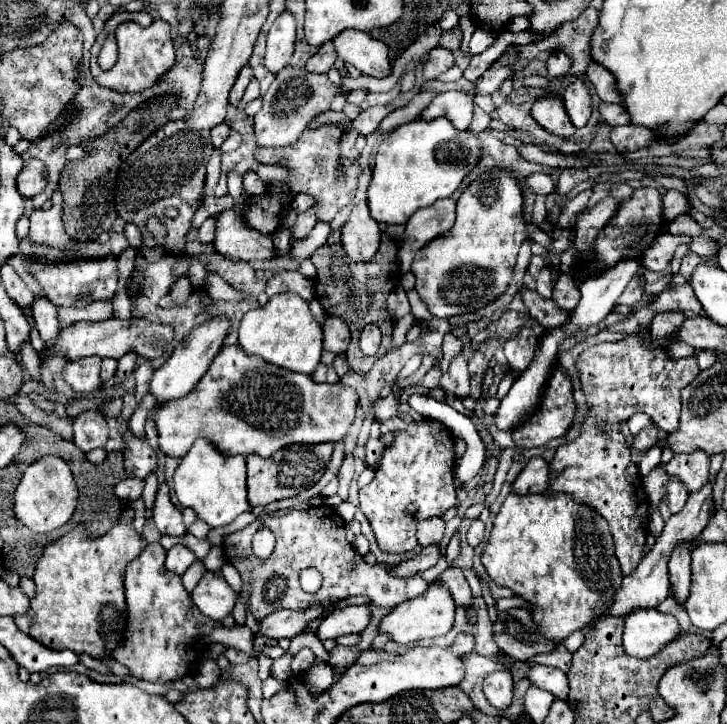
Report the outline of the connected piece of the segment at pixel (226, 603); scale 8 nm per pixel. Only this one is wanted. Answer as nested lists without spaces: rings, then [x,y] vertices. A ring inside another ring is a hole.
[[[208,571],[192,591],[194,605],[210,619],[222,621],[232,613],[238,593],[224,581],[222,573]]]

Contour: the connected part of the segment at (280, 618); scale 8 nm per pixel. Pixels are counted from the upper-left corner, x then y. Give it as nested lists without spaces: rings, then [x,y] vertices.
[[[326,603],[326,605],[318,605],[318,607],[310,607],[310,611],[302,613],[302,611],[274,611],[272,615],[260,619],[260,631],[258,635],[266,637],[266,639],[292,639],[294,635],[298,635],[310,621],[318,619],[322,615],[324,609],[334,607],[334,603]]]

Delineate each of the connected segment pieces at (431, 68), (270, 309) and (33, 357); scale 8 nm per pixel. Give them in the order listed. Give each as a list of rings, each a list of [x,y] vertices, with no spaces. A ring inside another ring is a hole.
[[[436,47],[428,53],[428,59],[424,63],[424,81],[436,79],[438,75],[442,75],[446,69],[450,69],[454,65],[454,57],[452,51]]]
[[[288,291],[268,299],[264,307],[250,309],[238,327],[240,345],[248,355],[258,355],[294,373],[314,373],[322,355],[322,327],[314,321],[308,301]]]
[[[26,342],[21,346],[20,354],[24,368],[29,373],[32,380],[41,381],[41,362],[30,342]]]

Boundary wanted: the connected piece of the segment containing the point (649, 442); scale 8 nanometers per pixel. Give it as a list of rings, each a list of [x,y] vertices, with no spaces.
[[[652,423],[648,429],[640,431],[640,433],[634,437],[632,447],[634,447],[636,451],[644,453],[644,451],[648,451],[650,447],[654,447],[654,443],[656,443],[656,441],[658,441],[658,427]]]

